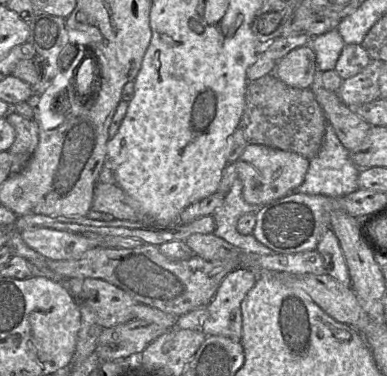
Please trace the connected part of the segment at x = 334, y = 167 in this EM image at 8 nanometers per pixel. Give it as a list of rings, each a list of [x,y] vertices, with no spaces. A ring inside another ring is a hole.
[[[325,116],[325,134],[322,140],[322,146],[319,153],[310,159],[309,169],[304,181],[297,188],[289,191],[287,196],[293,194],[324,195],[329,197],[343,197],[358,190],[360,169],[353,163],[350,152],[343,146],[339,140],[330,121],[326,121]]]

